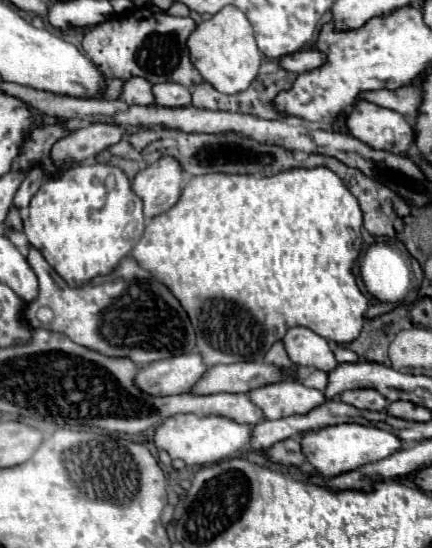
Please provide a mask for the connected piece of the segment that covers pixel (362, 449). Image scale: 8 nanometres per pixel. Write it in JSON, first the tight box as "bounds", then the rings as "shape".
{"bounds":[300,423,400,477],"shape":[[[342,423],[322,427],[318,431],[306,431],[300,435],[300,441],[302,441],[302,455],[312,465],[312,469],[322,477],[338,477],[342,473],[350,473],[366,463],[386,459],[388,455],[400,449],[400,439],[396,435],[372,425],[358,425],[358,423]]]}

